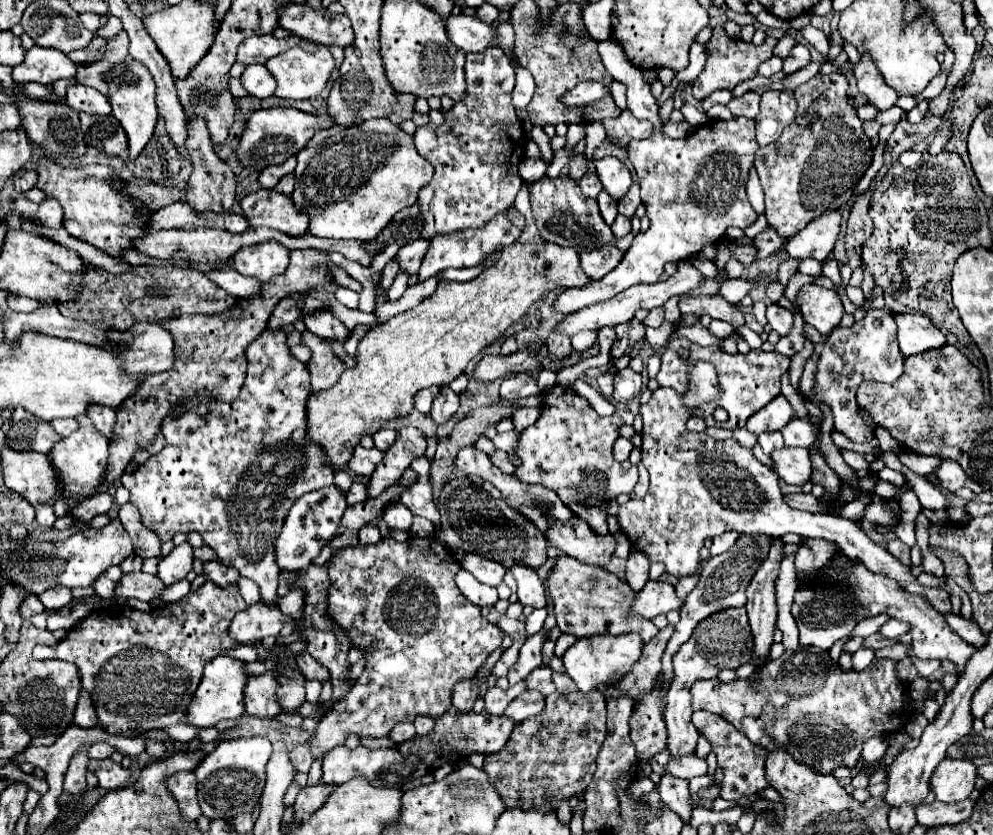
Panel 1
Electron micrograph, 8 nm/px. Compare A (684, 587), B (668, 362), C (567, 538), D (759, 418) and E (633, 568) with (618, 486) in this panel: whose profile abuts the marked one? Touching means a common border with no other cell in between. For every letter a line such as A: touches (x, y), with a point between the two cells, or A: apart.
A: apart
B: apart
C: touches (590, 526)
D: apart
E: apart

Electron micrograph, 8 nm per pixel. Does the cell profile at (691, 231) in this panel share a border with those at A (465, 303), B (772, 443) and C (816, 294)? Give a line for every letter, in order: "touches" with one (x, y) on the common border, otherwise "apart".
A: touches (575, 287)
B: apart
C: apart

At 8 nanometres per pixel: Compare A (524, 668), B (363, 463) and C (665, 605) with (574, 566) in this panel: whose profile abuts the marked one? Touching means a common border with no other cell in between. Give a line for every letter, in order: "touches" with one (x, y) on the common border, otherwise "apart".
A: touches (555, 619)
B: apart
C: touches (636, 615)

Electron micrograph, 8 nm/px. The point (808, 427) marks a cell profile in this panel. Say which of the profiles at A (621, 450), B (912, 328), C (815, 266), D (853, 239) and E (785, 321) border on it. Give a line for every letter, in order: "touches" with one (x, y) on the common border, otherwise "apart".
A: apart
B: apart
C: apart
D: apart
E: apart

